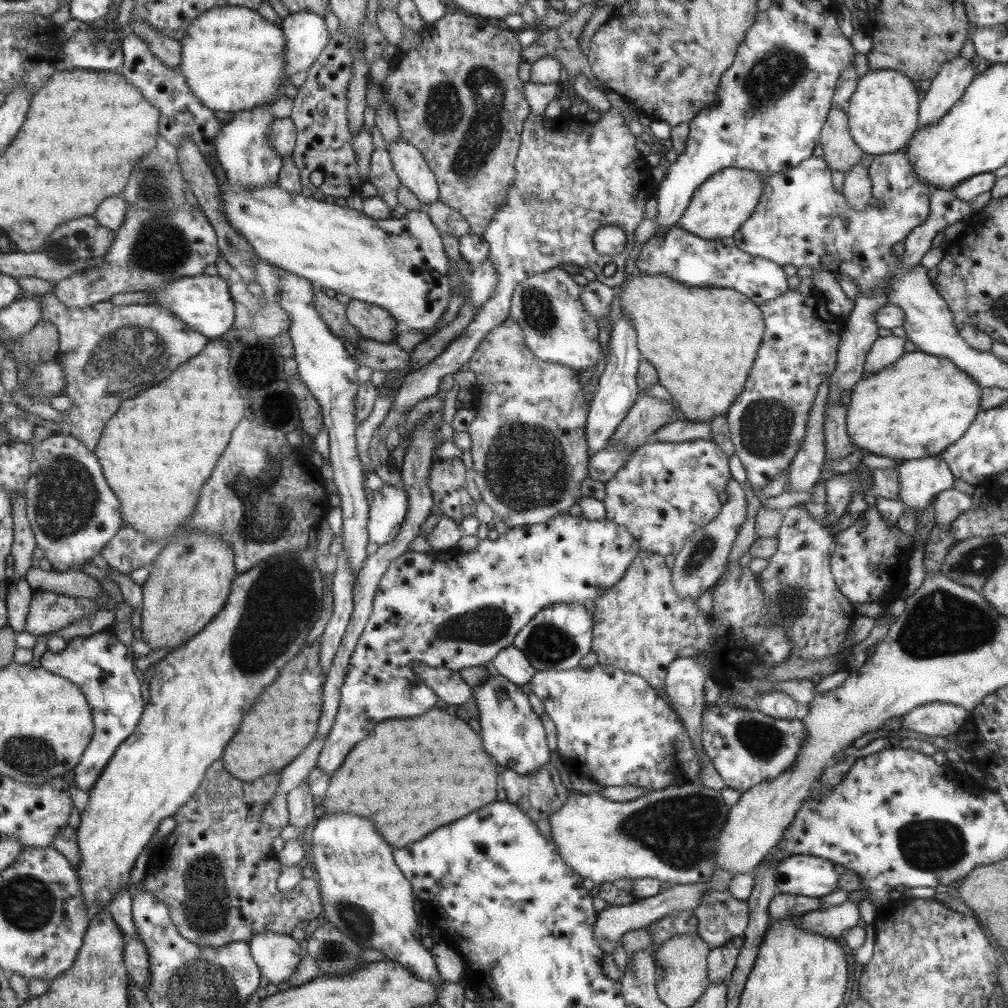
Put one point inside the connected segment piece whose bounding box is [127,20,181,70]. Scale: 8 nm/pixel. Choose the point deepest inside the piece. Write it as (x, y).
(167, 50)

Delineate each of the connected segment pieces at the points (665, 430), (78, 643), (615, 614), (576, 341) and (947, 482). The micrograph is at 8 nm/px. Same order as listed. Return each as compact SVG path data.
M671 420L645 439L647 441L674 443L701 437L711 437L708 421Z
M107 629L89 637L76 636L69 639L64 650L57 653L47 651L41 657L41 666L53 674L72 680L88 698L94 714L95 732L81 763L74 770L74 784L81 790L93 790L100 776L109 765L117 749L136 730L143 710L139 692L139 680L133 674L131 648L117 639Z
M640 551L625 569L624 576L615 585L605 589L594 600L592 615L592 639L590 651L596 656L599 666L613 666L629 674L640 675L655 690L664 690L664 680L669 663L677 658L677 650L684 646L700 650L708 648L716 640L713 626L707 620L707 613L697 607L697 599L681 598L674 589L669 568L663 564L663 557Z
M556 266L526 278L515 287L508 317L521 326L526 345L545 362L562 364L579 373L593 366L601 354L597 324L592 315L584 310L579 286L565 270Z
M940 454L902 461L897 471L897 500L903 503L903 512L918 513L931 504L931 499L939 492L953 487L954 476Z

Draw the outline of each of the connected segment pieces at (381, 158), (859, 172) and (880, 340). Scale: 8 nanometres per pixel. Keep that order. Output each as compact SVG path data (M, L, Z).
M382 149L373 150L369 156L369 170L366 182L373 184L377 189L377 198L380 198L389 209L389 216L397 206L397 187L400 185L398 176L393 172L392 164L387 151Z
M857 161L844 174L841 192L844 194L846 203L854 209L864 209L867 205L873 204L870 190L868 168L863 167L863 164Z
M895 335L877 337L869 347L864 360L864 374L873 374L893 364L905 351L905 338Z

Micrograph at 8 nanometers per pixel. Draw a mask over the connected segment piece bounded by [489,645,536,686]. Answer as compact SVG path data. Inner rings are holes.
M513 645L500 650L489 662L489 665L517 686L529 683L531 677L536 673L533 665L527 660L526 654Z

